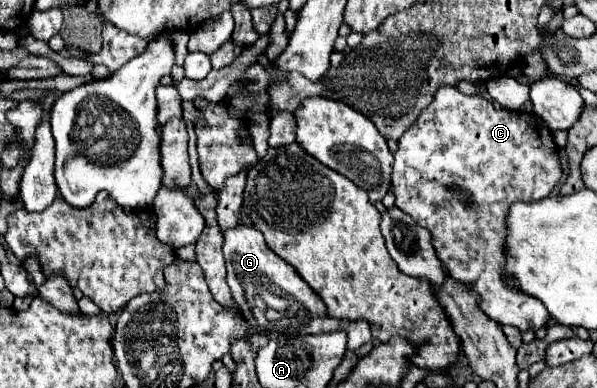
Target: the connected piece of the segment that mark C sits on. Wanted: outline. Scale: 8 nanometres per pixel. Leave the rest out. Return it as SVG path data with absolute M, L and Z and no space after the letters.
M443 85L437 89L431 105L421 111L417 121L397 141L391 189L395 193L395 205L431 233L435 253L443 261L449 277L477 291L479 305L487 317L501 325L519 327L521 331L535 331L551 317L537 297L529 297L527 293L521 293L521 289L509 289L503 279L505 221L509 207L515 201L533 203L545 199L559 183L561 175L559 147L553 141L549 127L535 113L495 109L493 103L481 95L463 95L459 89Z

